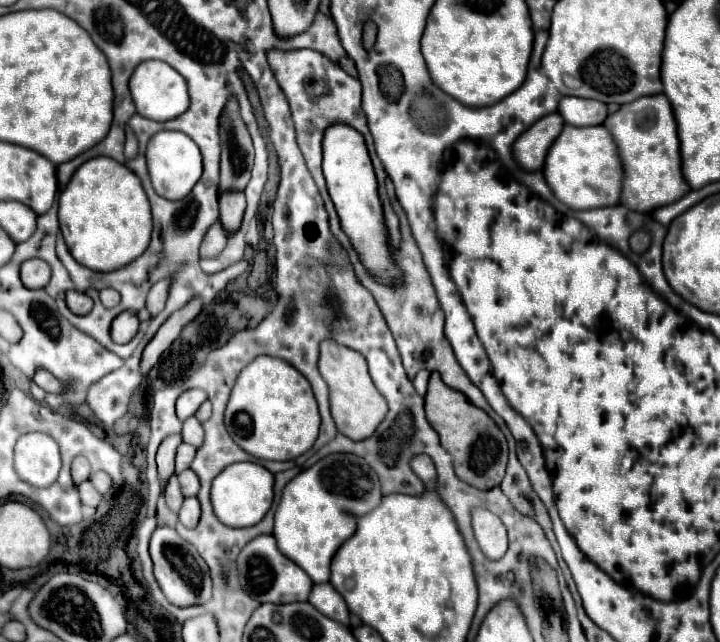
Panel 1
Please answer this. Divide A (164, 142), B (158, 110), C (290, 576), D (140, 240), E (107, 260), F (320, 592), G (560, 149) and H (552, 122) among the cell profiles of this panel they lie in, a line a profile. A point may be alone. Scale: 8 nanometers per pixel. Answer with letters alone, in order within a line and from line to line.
A
B
C
D E
F
G
H

